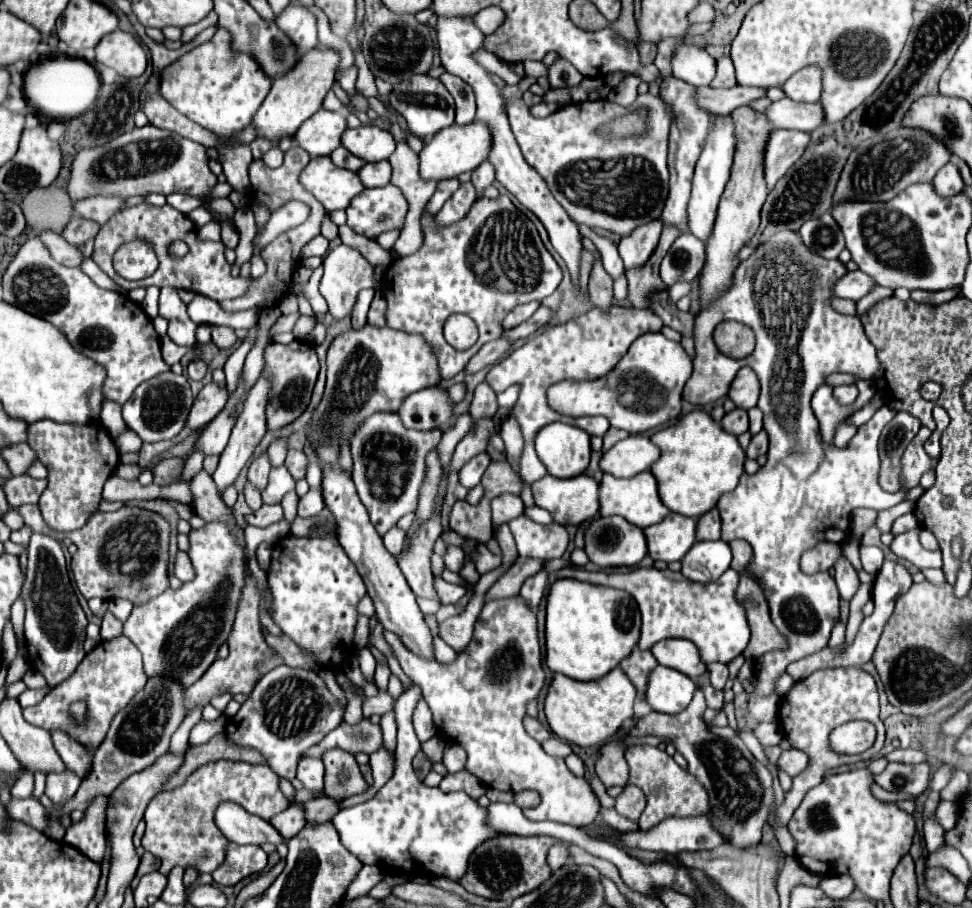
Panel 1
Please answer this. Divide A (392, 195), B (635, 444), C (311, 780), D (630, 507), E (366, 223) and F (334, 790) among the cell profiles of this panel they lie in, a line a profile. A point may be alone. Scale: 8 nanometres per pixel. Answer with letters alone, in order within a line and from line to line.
A E
B
C
D
F

